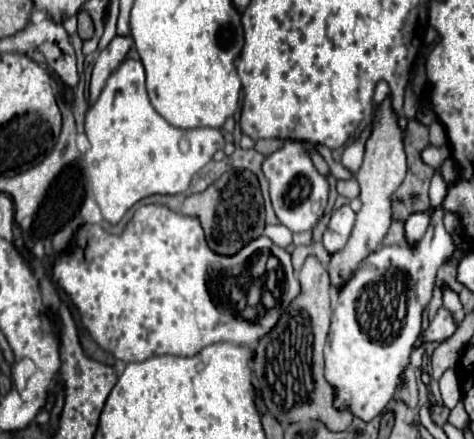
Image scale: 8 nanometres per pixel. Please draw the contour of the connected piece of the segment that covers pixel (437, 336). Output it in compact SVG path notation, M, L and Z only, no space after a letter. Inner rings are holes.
M441 308L437 312L437 316L429 322L427 330L419 334L417 344L413 348L419 348L419 344L427 344L427 342L443 342L445 338L449 338L453 332L457 330L457 324L451 316L451 312L447 308Z

